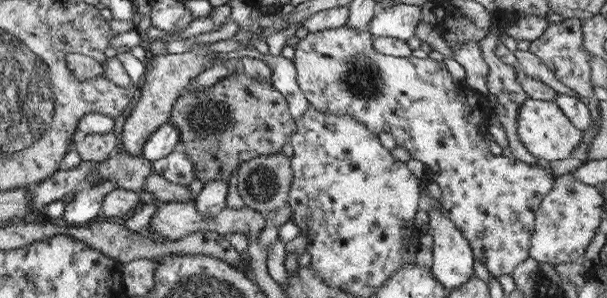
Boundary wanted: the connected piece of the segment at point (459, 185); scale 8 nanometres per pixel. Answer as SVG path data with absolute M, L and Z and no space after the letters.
M344 25L308 33L298 39L291 60L296 85L304 99L317 112L354 118L373 136L380 132L392 135L396 146L406 150L410 158L420 160L440 188L440 196L435 200L437 212L460 230L475 260L480 260L480 264L496 278L510 275L517 264L529 257L535 212L542 196L552 188L555 177L539 165L490 153L483 140L487 122L478 106L479 94L452 82L442 61L412 55L406 58L383 55L372 47L373 37L368 28L356 31Z

